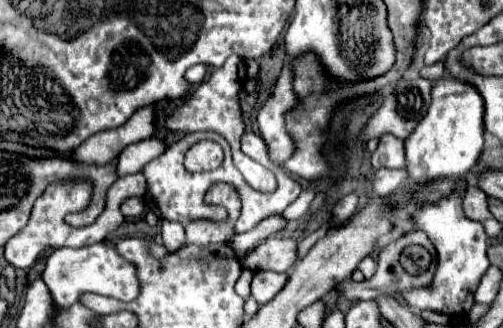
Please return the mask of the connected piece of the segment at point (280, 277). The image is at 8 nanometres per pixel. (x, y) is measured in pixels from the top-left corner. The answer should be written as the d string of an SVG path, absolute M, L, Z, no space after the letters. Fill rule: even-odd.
M257 270L251 280L251 296L259 302L259 306L263 306L275 298L275 294L285 286L287 280L289 280L289 274Z

